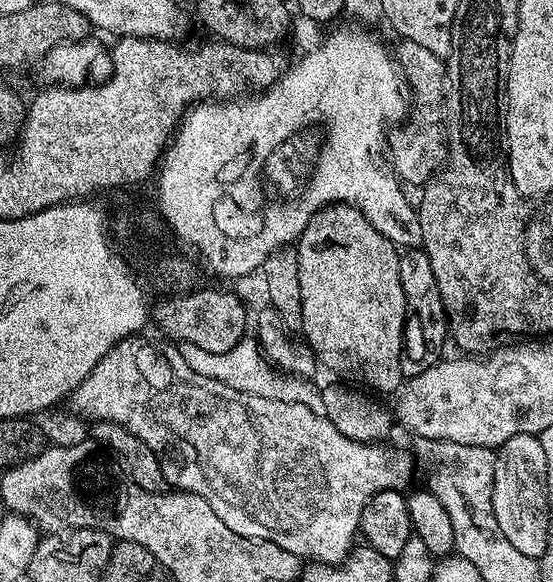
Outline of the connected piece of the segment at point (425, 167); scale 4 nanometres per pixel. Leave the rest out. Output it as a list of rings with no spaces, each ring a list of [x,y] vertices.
[[[405,40],[399,43],[398,50],[396,49],[396,61],[410,88],[412,105],[409,107],[405,121],[389,135],[388,162],[393,173],[407,187],[421,188],[446,164],[448,153],[444,129],[446,64],[443,59],[432,56],[432,52],[428,52],[428,48],[424,48],[421,44]]]

